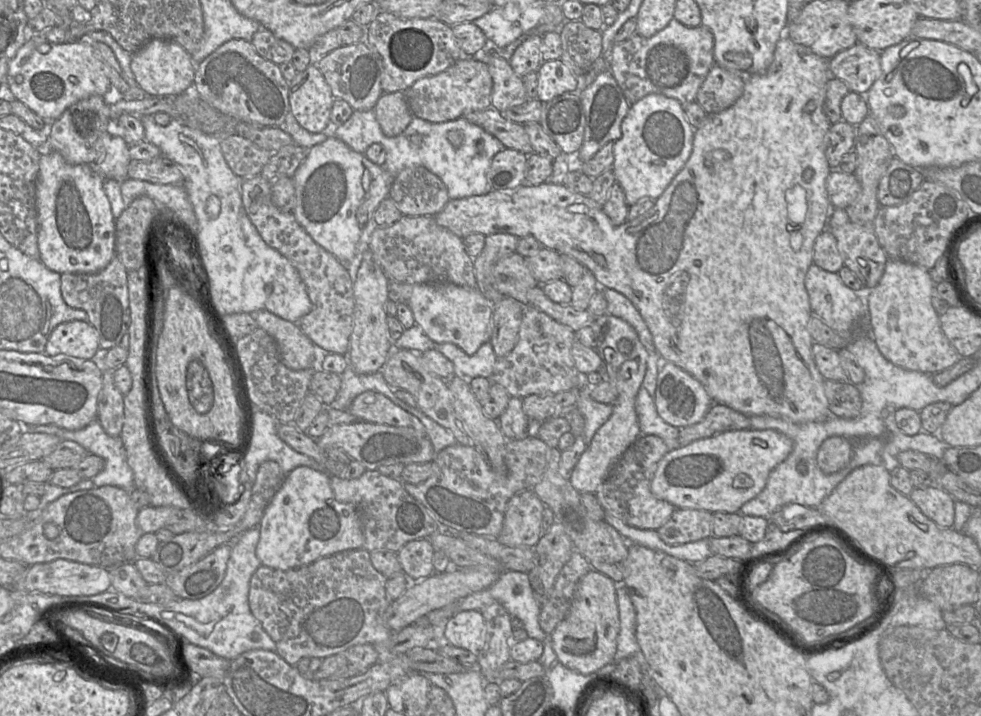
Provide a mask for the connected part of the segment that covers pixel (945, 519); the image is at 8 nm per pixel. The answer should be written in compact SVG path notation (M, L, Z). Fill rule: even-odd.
M931 485L914 488L910 499L929 519L942 528L952 528L955 518L955 499L945 490Z

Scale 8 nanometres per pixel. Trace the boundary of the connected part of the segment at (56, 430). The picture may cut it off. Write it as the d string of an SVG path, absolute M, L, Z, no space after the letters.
M97 420L76 431L55 425L24 427L28 427L27 430L32 433L53 434L61 440L71 440L85 448L89 454L101 457L105 467L91 479L95 487L111 485L127 491L135 488L133 472L127 463L120 437L108 435Z

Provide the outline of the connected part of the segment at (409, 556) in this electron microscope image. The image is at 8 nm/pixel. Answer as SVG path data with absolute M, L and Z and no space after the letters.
M429 538L406 543L398 552L402 572L411 581L419 582L436 573L433 566L435 548Z

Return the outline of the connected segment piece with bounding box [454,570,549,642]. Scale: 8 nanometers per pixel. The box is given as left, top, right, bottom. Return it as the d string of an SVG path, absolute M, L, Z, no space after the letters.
M503 570L497 581L491 586L481 591L474 592L454 603L458 603L458 611L465 611L473 609L481 610L493 602L499 602L504 606L511 617L520 619L524 624L524 629L526 630L528 637L538 639L542 642L549 638L549 635L540 627L539 616L541 606L534 597L527 573L514 570Z

